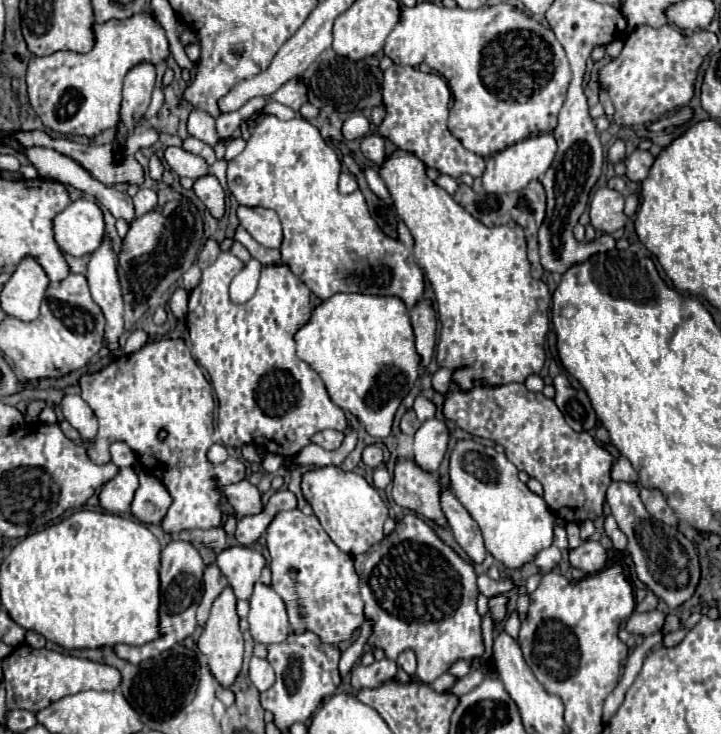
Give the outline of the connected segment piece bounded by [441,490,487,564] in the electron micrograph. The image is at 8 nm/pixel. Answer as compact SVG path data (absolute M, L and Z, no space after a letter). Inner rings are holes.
M443 492L441 494L441 506L443 512L449 520L449 528L455 536L455 540L459 542L459 546L467 552L467 556L471 558L471 562L481 564L487 556L483 538L481 538L481 530L477 526L477 522L469 516L469 512L461 506L461 502L453 496L453 492Z

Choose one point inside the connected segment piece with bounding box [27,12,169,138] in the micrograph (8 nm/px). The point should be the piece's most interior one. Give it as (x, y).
(74, 94)

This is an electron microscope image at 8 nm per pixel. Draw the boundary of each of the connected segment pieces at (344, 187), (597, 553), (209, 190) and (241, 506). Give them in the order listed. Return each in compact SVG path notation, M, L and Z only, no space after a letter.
M341 174L339 176L339 190L343 192L343 194L351 194L351 192L355 192L357 190L357 182L355 182L355 178L351 176L351 174Z
M585 540L579 548L569 552L569 562L573 568L583 570L585 574L595 574L607 568L607 550L595 542L595 540Z
M213 174L197 180L193 186L193 192L205 204L205 208L211 212L213 218L217 218L217 220L223 218L223 214L225 214L225 190Z
M249 480L231 484L229 488L223 488L223 492L225 492L229 504L235 508L235 512L241 516L255 516L263 510L261 494Z

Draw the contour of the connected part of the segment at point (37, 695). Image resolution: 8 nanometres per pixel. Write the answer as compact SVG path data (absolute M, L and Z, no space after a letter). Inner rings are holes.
M27 644L15 648L3 662L3 680L7 688L7 710L23 708L29 712L39 712L49 704L61 700L63 696L77 694L83 690L115 690L121 684L121 674L117 668L99 664L85 658L73 658L65 652L41 648L35 650Z

